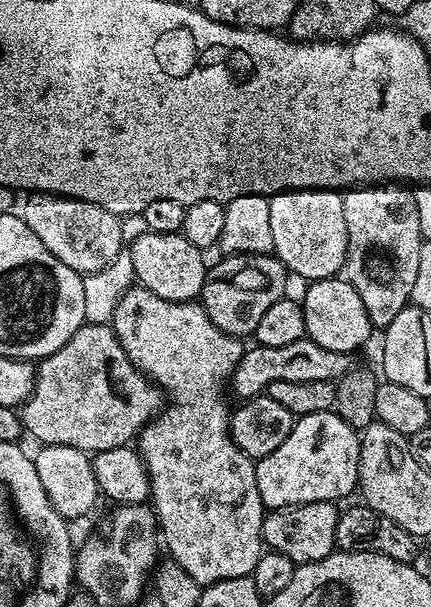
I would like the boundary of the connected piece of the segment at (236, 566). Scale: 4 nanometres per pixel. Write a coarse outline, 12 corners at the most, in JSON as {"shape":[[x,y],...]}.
{"shape":[[141,285],[112,326],[174,404],[136,440],[160,539],[203,585],[264,550],[226,399],[244,350]]}

